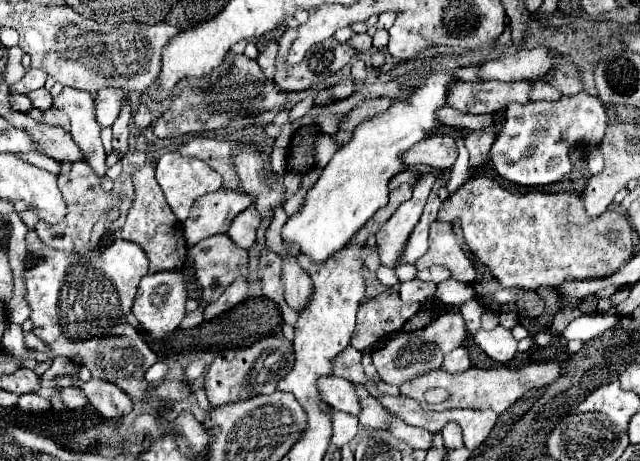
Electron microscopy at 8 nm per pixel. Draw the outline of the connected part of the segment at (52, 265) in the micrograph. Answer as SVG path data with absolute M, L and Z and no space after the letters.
M34 229L26 233L26 249L28 255L41 258L38 265L26 269L26 299L32 309L32 331L48 345L48 359L68 357L76 365L88 367L92 377L116 383L130 397L146 399L144 373L158 357L126 321L138 281L148 273L144 251L136 243L120 239L100 251L66 253L44 245Z

